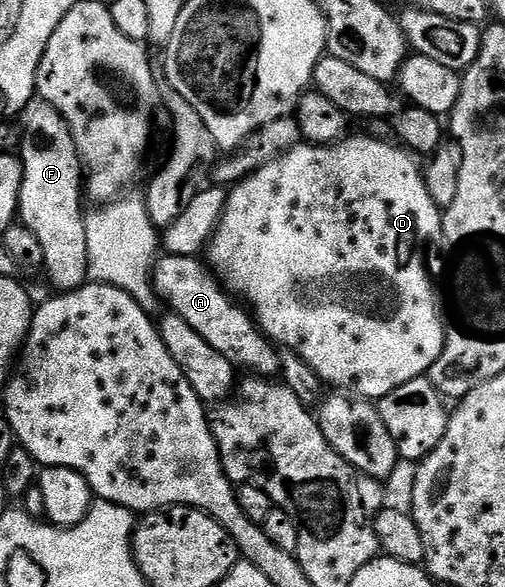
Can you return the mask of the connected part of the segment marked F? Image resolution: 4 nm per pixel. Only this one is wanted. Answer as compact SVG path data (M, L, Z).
M35 96L25 110L20 115L20 157L22 160L22 187L20 188L20 196L18 197L17 217L20 219L21 225L28 228L28 232L32 232L32 236L36 236L36 240L40 240L40 248L44 248L44 274L50 277L50 282L58 292L75 290L78 286L86 285L88 281L88 232L86 231L86 214L82 210L82 202L84 203L84 167L82 158L78 154L76 148L76 140L72 136L72 132L68 128L68 124L60 116L60 112L56 112L56 108L52 108L52 104L48 104L43 98Z

